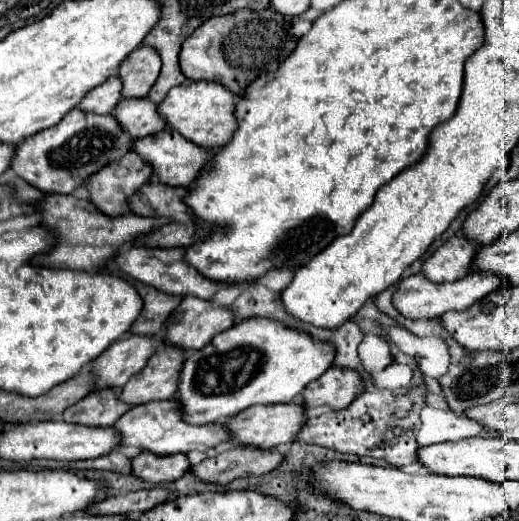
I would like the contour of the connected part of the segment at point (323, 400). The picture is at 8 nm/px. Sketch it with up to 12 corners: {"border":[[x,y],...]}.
{"border":[[330,367],[304,389],[308,409],[344,409],[362,391],[358,371]]}

